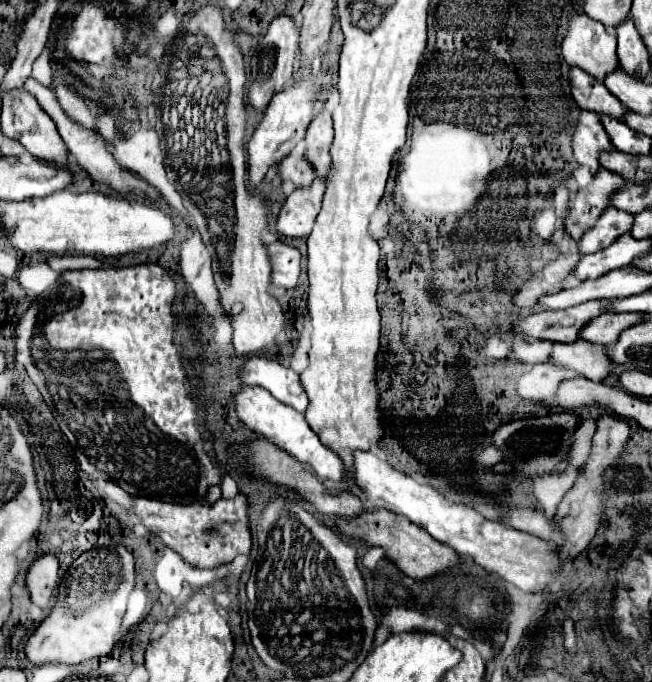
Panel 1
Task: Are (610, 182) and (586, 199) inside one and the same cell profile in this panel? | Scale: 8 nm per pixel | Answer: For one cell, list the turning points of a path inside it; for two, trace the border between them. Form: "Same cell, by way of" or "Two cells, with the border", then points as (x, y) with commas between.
Same cell, by way of (598, 194)

